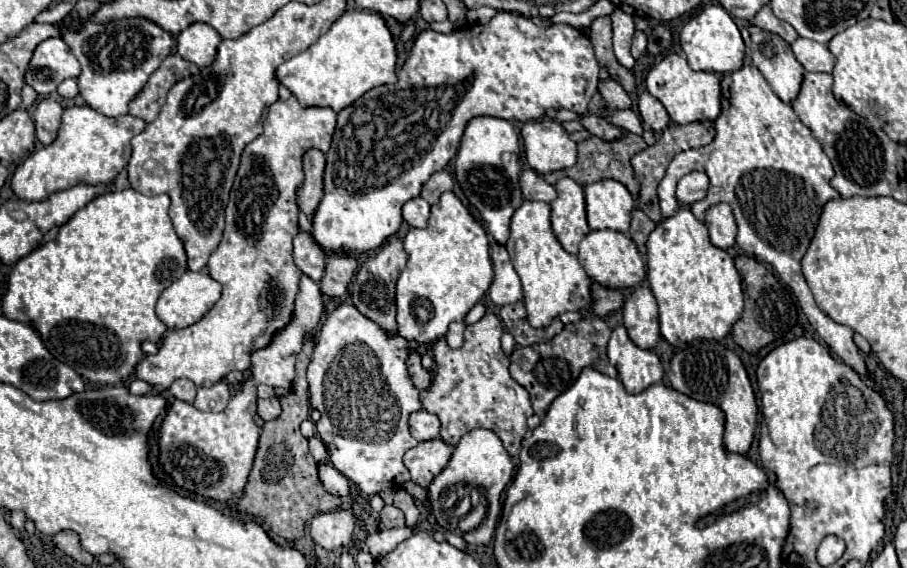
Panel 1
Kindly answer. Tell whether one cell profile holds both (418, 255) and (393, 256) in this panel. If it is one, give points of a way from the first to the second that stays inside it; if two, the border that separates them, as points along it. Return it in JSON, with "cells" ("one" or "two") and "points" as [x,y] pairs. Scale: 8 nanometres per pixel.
{"cells":"two","points":[[397,333],[396,284],[401,271],[407,266],[407,259],[409,258],[403,241]]}

